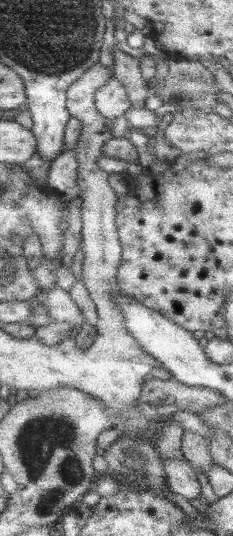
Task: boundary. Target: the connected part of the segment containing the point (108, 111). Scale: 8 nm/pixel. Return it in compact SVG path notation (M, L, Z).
M115 76L96 92L98 111L108 119L116 120L133 107L126 86Z

